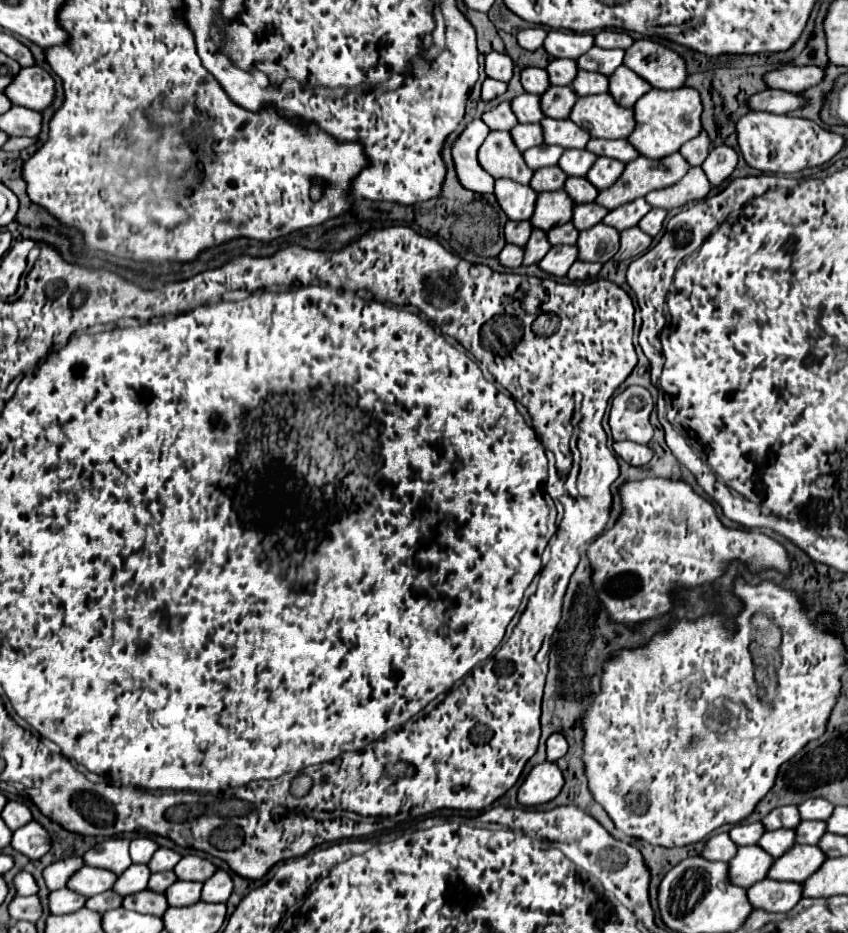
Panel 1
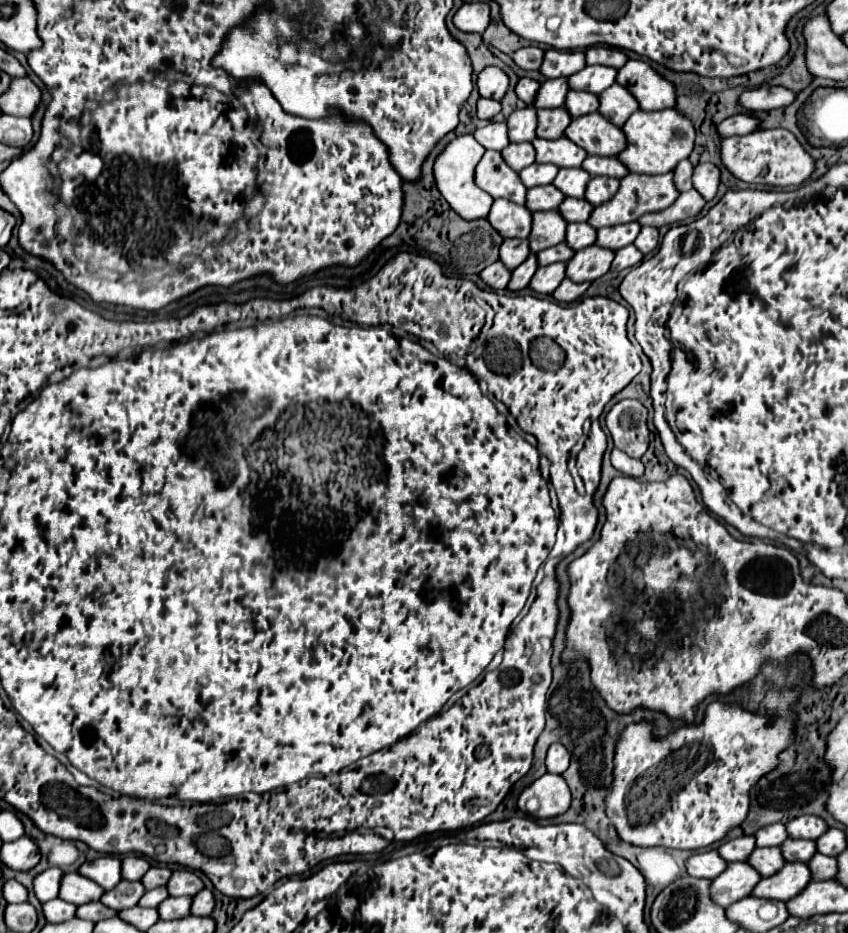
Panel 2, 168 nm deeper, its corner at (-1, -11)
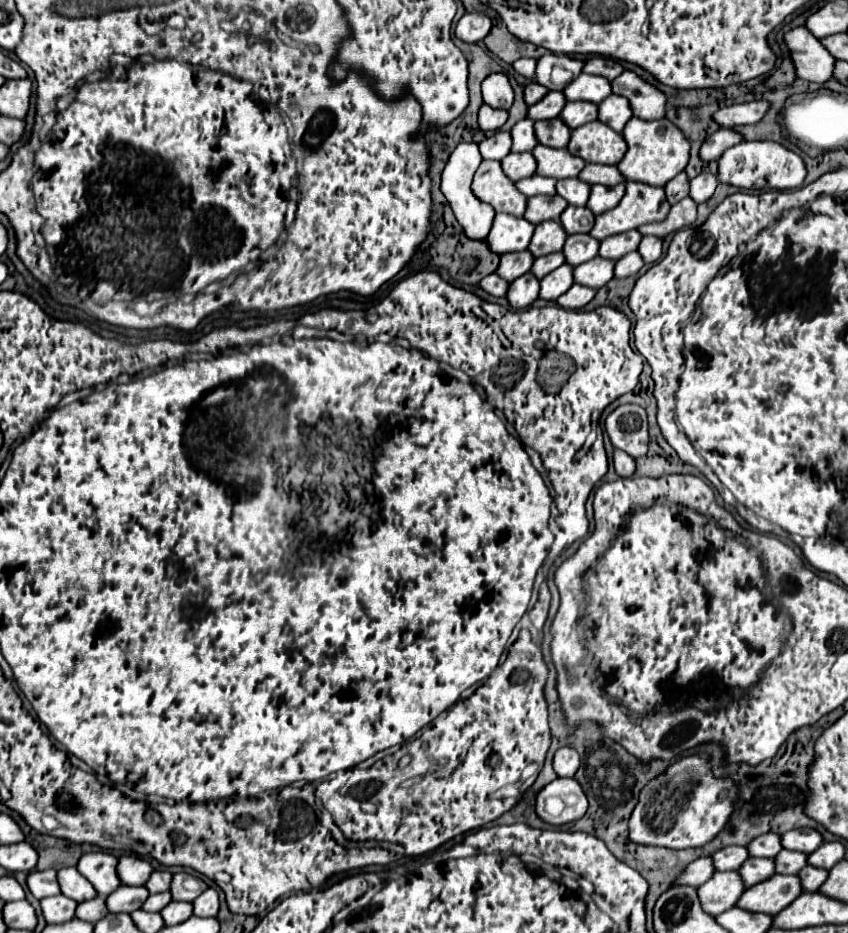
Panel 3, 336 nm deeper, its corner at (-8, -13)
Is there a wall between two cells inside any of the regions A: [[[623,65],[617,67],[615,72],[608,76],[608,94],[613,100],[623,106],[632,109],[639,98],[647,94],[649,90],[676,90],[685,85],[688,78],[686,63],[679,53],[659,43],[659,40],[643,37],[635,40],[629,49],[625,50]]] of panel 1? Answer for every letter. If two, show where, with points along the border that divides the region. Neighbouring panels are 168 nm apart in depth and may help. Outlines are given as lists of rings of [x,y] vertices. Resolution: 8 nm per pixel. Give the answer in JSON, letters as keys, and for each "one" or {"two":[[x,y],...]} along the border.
{"A":{"two":[[623,65],[632,69],[652,87]]}}

